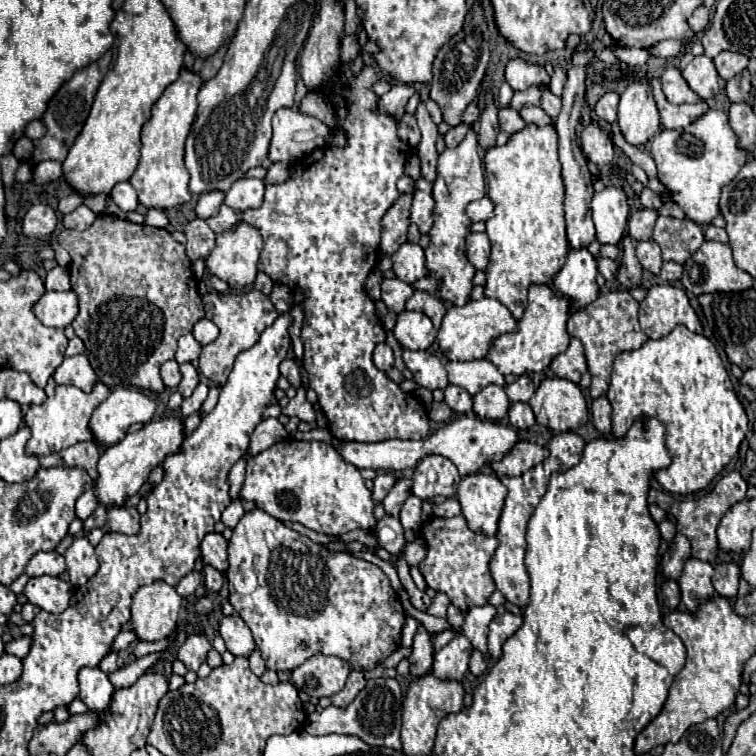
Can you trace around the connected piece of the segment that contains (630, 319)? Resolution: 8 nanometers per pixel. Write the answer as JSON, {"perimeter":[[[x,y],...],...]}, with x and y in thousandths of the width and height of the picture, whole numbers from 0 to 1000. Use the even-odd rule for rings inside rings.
{"perimeter":[[[811,384],[795,389],[784,402],[761,413],[750,423],[753,444],[763,444],[774,460],[774,474],[782,492],[782,511],[779,511],[782,526],[792,526],[803,519],[813,471],[827,463],[843,463],[851,458],[851,452],[856,452],[856,444],[843,426],[843,407],[845,399],[829,384]]]}

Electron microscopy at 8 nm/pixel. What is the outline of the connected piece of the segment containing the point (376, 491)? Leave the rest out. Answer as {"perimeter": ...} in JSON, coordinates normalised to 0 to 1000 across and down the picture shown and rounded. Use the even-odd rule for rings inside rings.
{"perimeter":[[[517,624],[501,627],[501,630],[496,632],[496,643],[493,643],[493,661],[496,661],[496,664],[507,661],[507,659],[512,656],[512,651],[520,646],[522,638],[525,638],[522,627],[517,627]]]}

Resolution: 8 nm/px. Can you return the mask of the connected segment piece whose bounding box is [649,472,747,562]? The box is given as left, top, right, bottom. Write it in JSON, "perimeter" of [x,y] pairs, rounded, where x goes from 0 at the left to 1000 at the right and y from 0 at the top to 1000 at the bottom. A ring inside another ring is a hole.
{"perimeter":[[[964,624],[946,640],[946,646],[940,651],[935,651],[927,659],[909,659],[909,661],[898,659],[896,661],[896,659],[890,659],[888,653],[882,653],[877,648],[861,648],[858,651],[858,664],[874,669],[882,680],[896,685],[896,704],[906,706],[909,714],[914,717],[914,735],[917,738],[925,738],[930,743],[946,743],[948,730],[951,730],[948,706],[946,706],[948,696],[951,696],[954,685],[959,683],[959,677],[970,667],[975,667],[975,664],[980,664],[985,659],[985,651],[988,651],[988,640],[980,632],[980,627],[978,624]]]}

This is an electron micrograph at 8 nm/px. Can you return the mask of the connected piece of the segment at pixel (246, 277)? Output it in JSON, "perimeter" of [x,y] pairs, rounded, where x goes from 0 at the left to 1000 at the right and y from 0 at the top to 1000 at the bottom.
{"perimeter":[[[316,294],[308,307],[287,310],[287,325],[271,349],[282,365],[316,384],[337,373],[345,328],[348,320],[340,302]]]}

